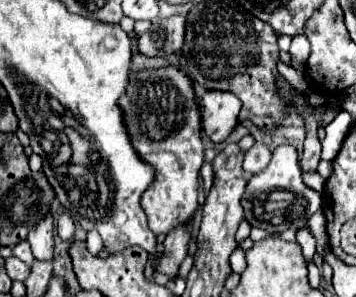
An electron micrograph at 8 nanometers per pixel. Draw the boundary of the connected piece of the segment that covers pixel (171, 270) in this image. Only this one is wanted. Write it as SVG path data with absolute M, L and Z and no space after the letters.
M178 226L166 236L164 252L160 256L160 262L156 264L158 274L164 274L168 278L178 276L178 266L188 256L188 240L190 240L190 226Z

